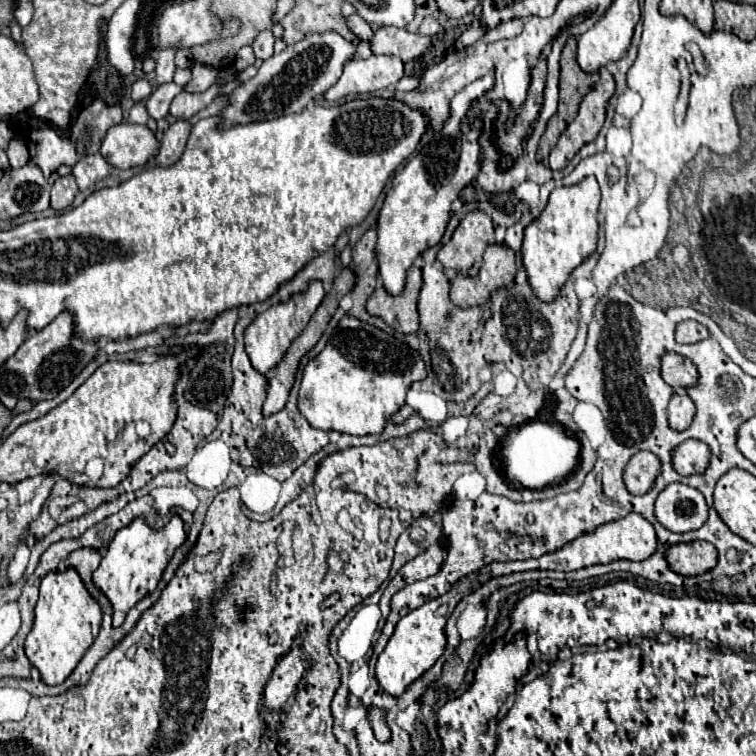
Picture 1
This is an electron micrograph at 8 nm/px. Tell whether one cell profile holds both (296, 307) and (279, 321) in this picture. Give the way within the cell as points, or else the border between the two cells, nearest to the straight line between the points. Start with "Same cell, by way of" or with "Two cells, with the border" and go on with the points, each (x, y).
Same cell, by way of (288, 312)

